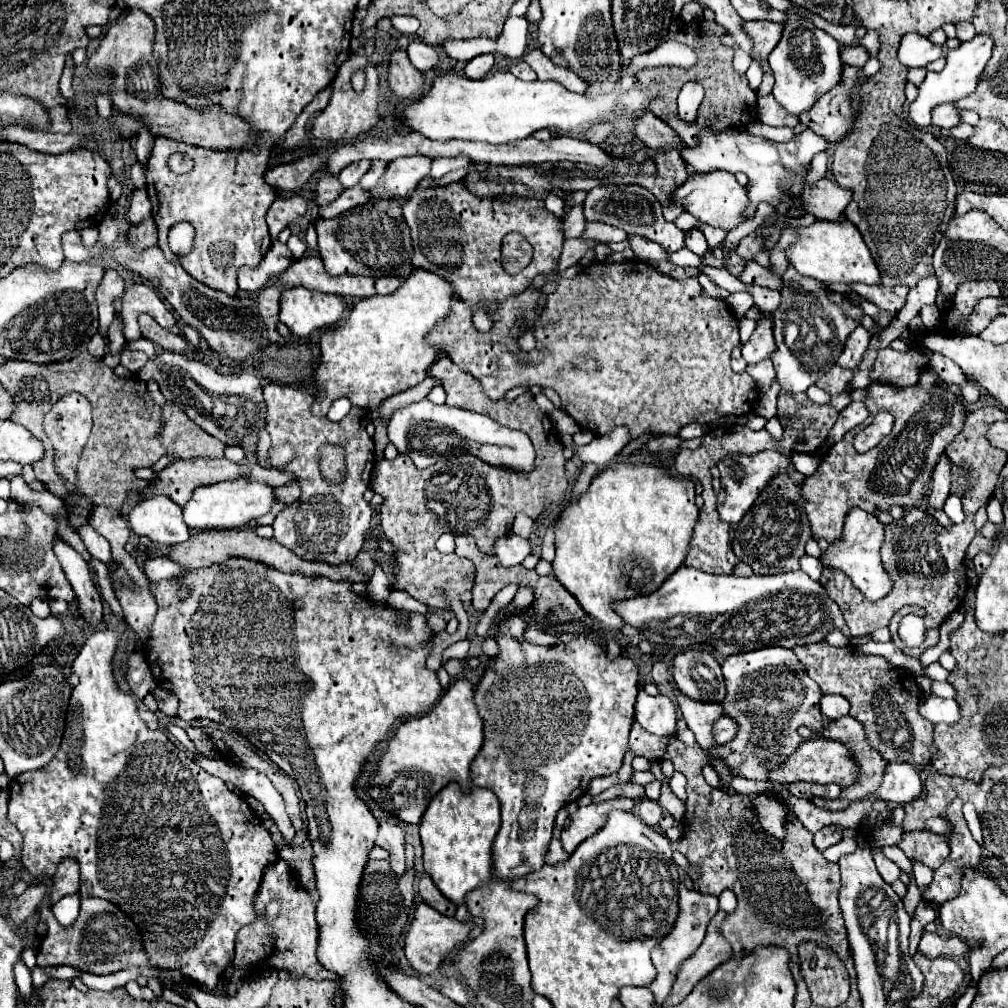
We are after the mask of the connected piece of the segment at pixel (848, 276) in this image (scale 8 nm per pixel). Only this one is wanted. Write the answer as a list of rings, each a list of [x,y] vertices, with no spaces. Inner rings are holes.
[[[817,220],[811,226],[797,226],[797,240],[787,248],[789,264],[803,276],[811,276],[827,286],[839,284],[881,284],[879,270],[865,246],[859,230],[849,220],[841,224],[831,224],[827,220]]]

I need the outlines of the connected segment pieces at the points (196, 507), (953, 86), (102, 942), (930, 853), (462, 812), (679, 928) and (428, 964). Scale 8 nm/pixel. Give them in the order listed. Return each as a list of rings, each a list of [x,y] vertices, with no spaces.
[[[239,478],[233,482],[219,482],[219,484],[197,488],[193,498],[183,508],[183,516],[189,528],[239,528],[267,514],[273,502],[275,502],[275,494],[269,484],[263,484],[259,480]]]
[[[977,34],[973,40],[969,42],[961,42],[959,48],[949,50],[947,52],[947,66],[941,72],[927,72],[925,82],[919,88],[919,96],[917,100],[909,106],[909,116],[915,124],[919,126],[929,126],[931,124],[931,110],[941,104],[941,102],[955,102],[961,100],[965,96],[969,96],[979,80],[979,74],[983,72],[987,60],[991,58],[991,50],[993,50],[993,40],[987,34]]]
[[[101,898],[81,900],[81,910],[71,926],[61,926],[49,904],[39,906],[39,916],[47,924],[47,934],[37,950],[37,964],[47,966],[71,966],[81,972],[91,974],[113,974],[125,966],[147,966],[147,956],[141,946],[141,936],[137,926],[127,914],[123,914],[115,904]]]
[[[903,832],[897,844],[905,856],[913,862],[921,862],[929,868],[939,868],[947,856],[947,838],[931,832]]]
[[[451,782],[429,802],[419,828],[423,864],[435,886],[453,904],[463,904],[467,892],[491,878],[491,846],[499,824],[499,800],[487,788],[475,786],[469,794],[461,794],[461,788]]]
[[[683,882],[679,884],[679,914],[677,914],[677,920],[675,920],[671,932],[651,952],[651,960],[653,960],[653,966],[657,970],[657,978],[649,984],[649,990],[655,994],[655,1004],[663,1004],[663,1000],[667,998],[667,992],[673,986],[673,980],[675,980],[679,966],[687,960],[687,956],[691,956],[699,948],[699,944],[703,942],[707,924],[715,916],[717,910],[719,908],[717,908],[715,896],[701,894],[693,888],[687,888]]]
[[[421,902],[415,910],[411,928],[405,936],[405,956],[409,960],[409,964],[421,972],[421,974],[431,974],[439,968],[439,964],[449,956],[449,952],[453,952],[457,946],[461,946],[467,940],[467,934],[473,926],[459,922],[455,918],[447,918],[443,914],[439,914],[437,910],[433,910],[431,906],[427,906],[425,902]]]

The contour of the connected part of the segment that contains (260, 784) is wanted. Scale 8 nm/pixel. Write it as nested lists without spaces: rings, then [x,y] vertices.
[[[195,756],[195,762],[209,774],[219,776],[225,782],[231,782],[237,790],[241,790],[243,794],[255,796],[265,810],[269,812],[269,816],[275,820],[277,828],[281,830],[283,838],[287,840],[287,846],[293,846],[293,838],[295,838],[295,828],[285,812],[285,804],[281,794],[275,790],[275,786],[257,770],[247,770],[241,766],[233,766],[225,760],[219,758],[207,758],[207,756]]]

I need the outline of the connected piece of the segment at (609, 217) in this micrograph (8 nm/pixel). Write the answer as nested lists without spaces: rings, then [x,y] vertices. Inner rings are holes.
[[[607,184],[607,186],[591,188],[587,192],[587,198],[585,198],[585,218],[589,222],[605,222],[605,224],[623,228],[627,234],[641,234],[667,250],[681,250],[683,248],[685,232],[681,232],[675,224],[665,222],[665,218],[661,214],[659,200],[649,190],[645,190],[641,186]]]

